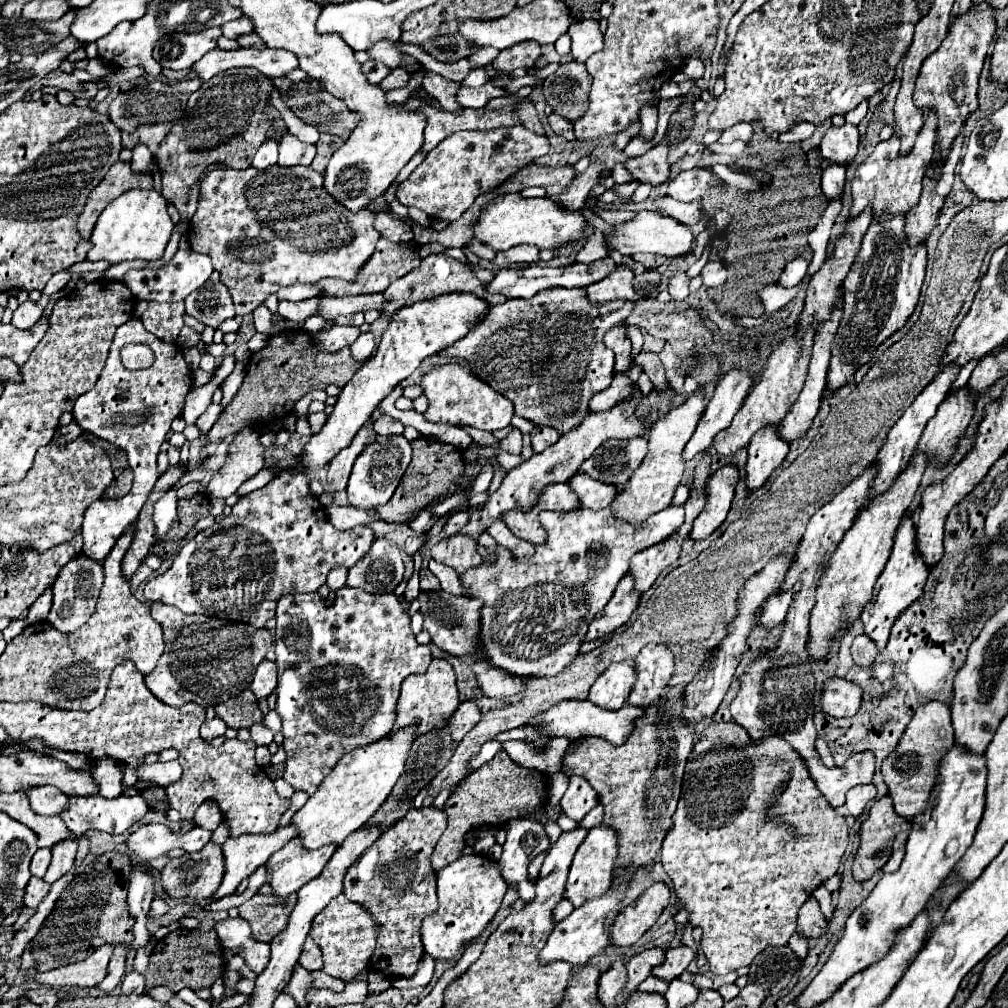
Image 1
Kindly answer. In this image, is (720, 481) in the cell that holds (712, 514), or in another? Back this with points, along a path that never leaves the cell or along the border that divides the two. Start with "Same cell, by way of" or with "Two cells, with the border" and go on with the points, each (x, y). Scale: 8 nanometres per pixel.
Same cell, by way of (723, 498)

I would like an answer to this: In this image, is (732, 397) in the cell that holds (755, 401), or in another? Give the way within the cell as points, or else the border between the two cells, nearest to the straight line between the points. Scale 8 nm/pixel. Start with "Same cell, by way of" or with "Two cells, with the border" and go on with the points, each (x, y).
Two cells, with the border (712, 445), (715, 437), (721, 431), (731, 426), (737, 411), (741, 408), (752, 386)

